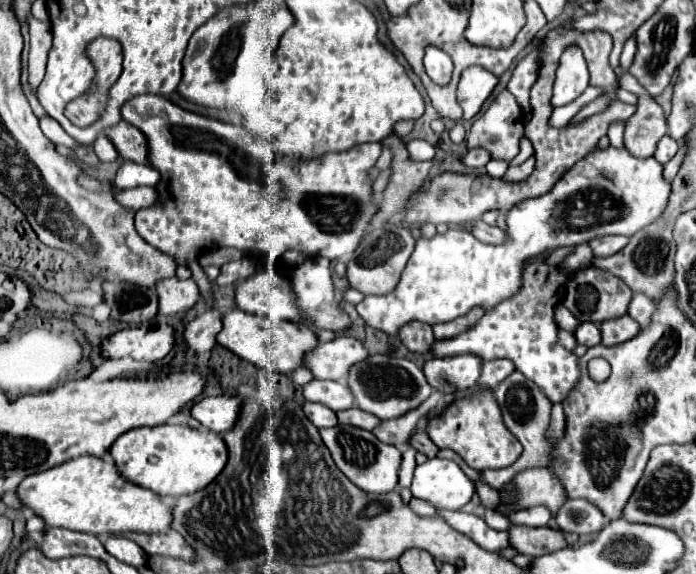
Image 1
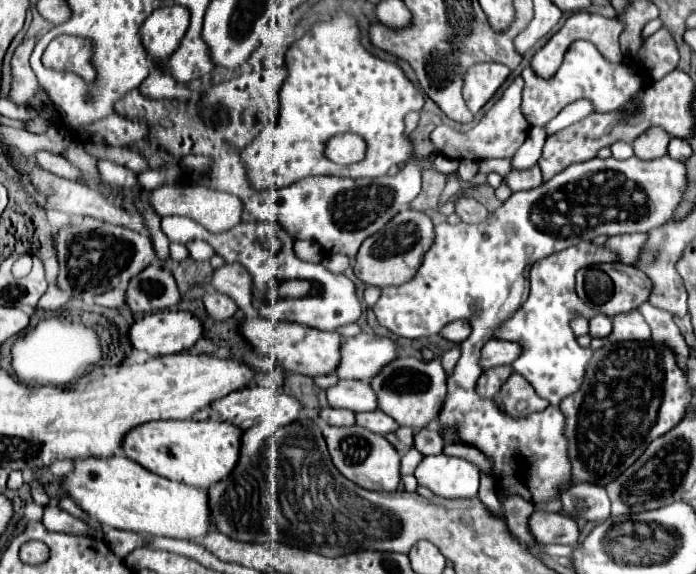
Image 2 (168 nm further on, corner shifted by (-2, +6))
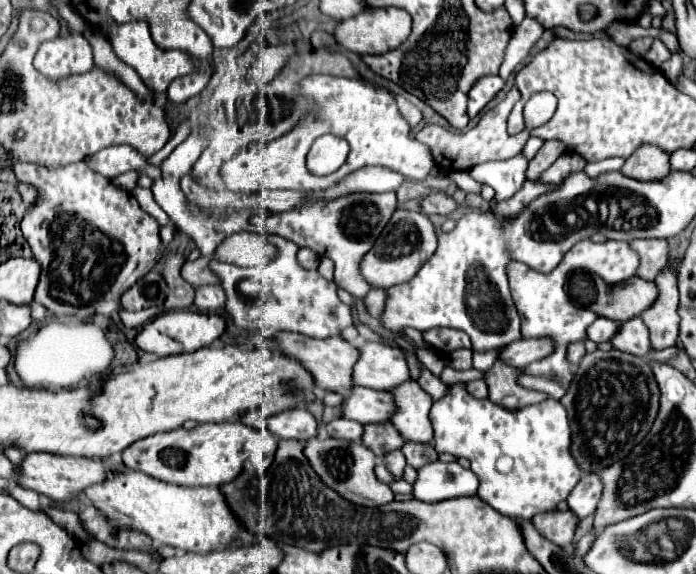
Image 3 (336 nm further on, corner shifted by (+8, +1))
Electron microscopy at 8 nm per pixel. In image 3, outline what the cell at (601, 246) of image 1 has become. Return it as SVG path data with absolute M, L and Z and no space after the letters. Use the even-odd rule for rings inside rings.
M633 240L631 246L641 256L639 276L645 280L655 280L661 270L669 264L669 244L667 240Z

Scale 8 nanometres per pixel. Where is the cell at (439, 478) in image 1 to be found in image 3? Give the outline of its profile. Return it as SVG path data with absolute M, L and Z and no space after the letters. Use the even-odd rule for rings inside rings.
M429 462L419 470L413 494L421 502L441 502L477 492L477 476L457 462Z

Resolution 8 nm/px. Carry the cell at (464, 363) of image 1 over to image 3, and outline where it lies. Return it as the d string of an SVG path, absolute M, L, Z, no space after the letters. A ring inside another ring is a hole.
M545 336L545 338L523 338L517 340L505 348L501 348L499 360L507 362L509 366L515 368L525 368L535 360L543 360L545 356L553 354L555 350L555 342L553 338Z

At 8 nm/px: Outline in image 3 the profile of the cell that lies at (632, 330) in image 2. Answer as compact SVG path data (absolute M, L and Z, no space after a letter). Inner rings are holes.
M633 318L633 320L623 322L617 338L613 338L611 342L617 350L633 354L633 356L645 356L651 350L649 328L643 324L641 318Z

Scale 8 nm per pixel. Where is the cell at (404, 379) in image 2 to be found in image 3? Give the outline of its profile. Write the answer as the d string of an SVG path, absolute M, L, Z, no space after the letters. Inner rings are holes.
M413 380L397 386L393 390L397 410L391 418L399 434L409 442L431 444L433 442L433 428L429 422L431 410L431 396Z

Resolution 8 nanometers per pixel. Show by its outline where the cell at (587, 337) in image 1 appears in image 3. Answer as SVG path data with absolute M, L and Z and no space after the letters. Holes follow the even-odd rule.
M597 318L597 320L589 326L587 336L589 336L589 340L593 340L593 342L599 344L599 342L611 340L611 338L617 334L617 330L621 330L621 324L619 324L619 322L609 320L609 318Z

